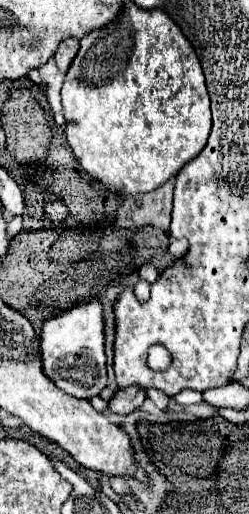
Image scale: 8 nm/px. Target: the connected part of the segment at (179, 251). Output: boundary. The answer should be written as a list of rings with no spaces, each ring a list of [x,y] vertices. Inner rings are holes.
[[[171,239],[171,243],[169,243],[169,253],[173,257],[183,257],[187,253],[187,249],[189,249],[187,239]]]

